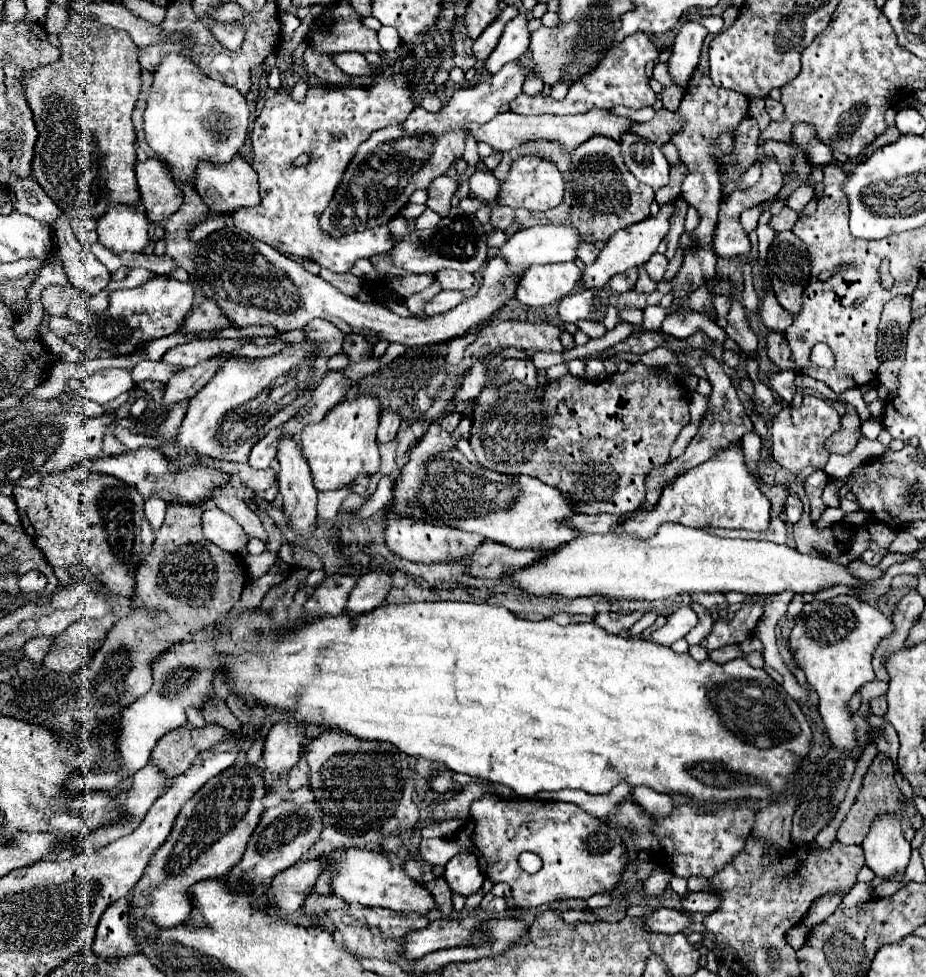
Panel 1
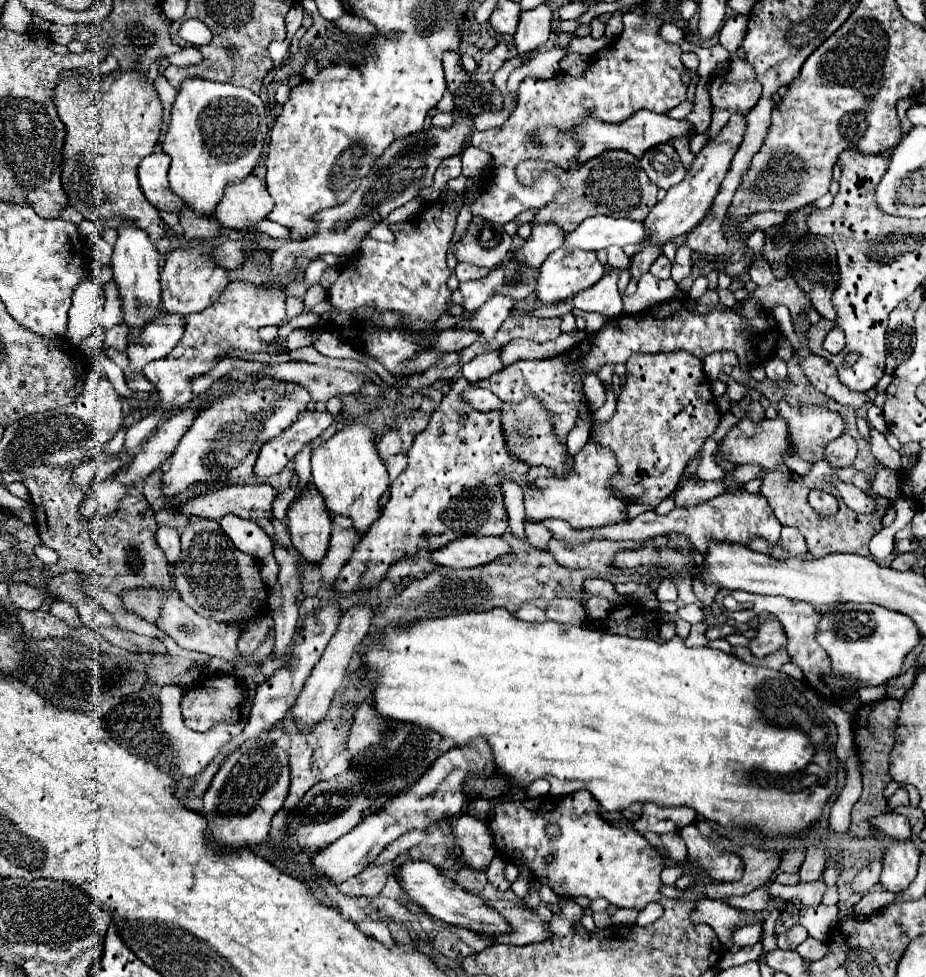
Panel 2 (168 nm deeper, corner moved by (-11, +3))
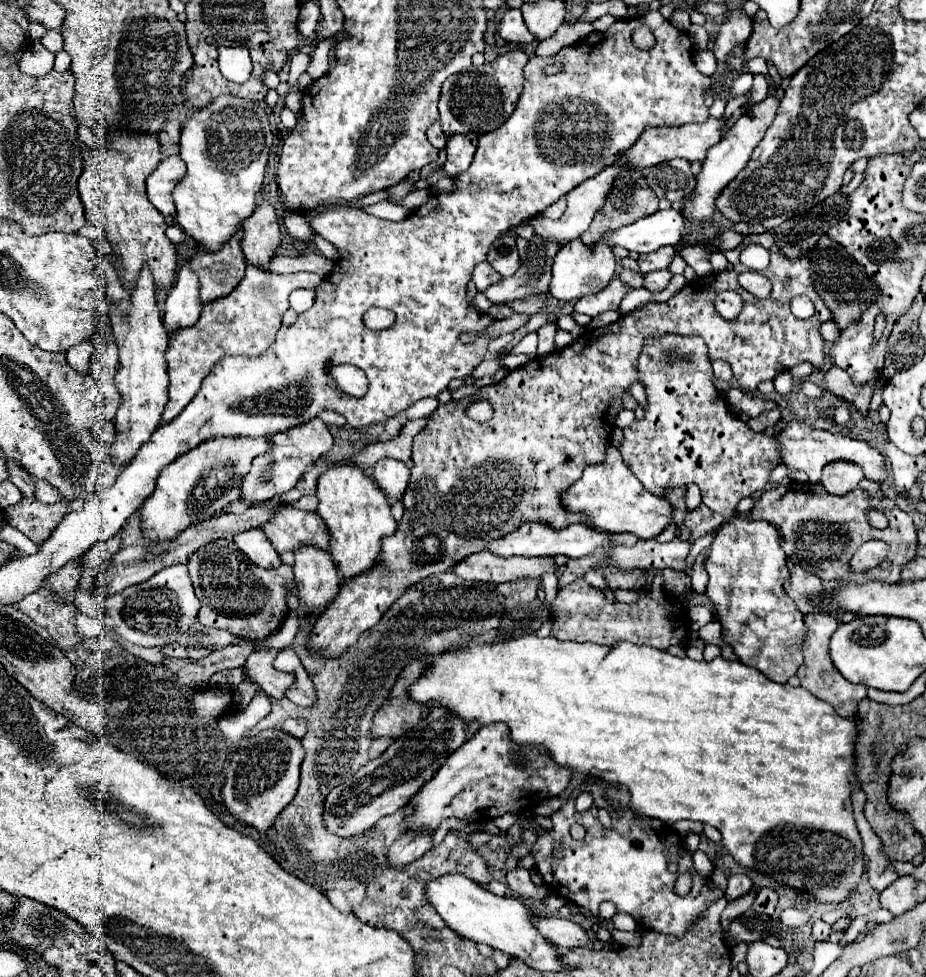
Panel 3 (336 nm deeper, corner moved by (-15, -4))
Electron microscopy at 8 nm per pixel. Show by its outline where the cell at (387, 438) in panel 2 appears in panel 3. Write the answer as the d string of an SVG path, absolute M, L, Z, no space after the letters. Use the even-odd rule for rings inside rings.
M386 458L376 464L374 480L388 500L402 500L410 480L410 468L400 460Z

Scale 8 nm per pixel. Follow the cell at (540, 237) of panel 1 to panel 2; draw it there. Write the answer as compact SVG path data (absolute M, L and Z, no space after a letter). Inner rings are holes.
M596 215L584 219L576 231L564 235L562 247L566 249L584 249L584 251L600 251L610 245L624 247L628 243L642 243L646 231L640 221L616 219L606 215Z

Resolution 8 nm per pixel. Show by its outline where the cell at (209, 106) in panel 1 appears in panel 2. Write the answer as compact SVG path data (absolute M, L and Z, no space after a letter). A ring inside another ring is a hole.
M186 77L180 83L162 151L170 155L170 189L196 213L214 215L228 183L252 173L266 143L268 123L264 103L246 87L216 83L200 77Z

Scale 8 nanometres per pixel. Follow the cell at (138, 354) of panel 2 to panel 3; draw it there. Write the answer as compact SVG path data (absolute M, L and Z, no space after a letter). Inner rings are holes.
M184 262L178 270L176 284L168 290L164 326L172 334L178 328L194 324L200 312L202 312L200 282L198 282L198 276L190 270L190 264Z

